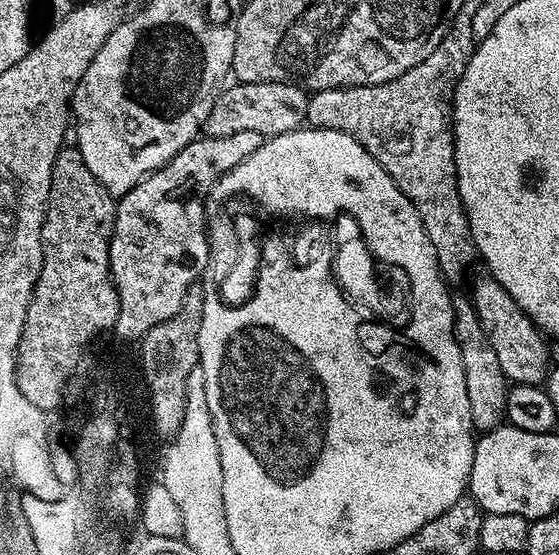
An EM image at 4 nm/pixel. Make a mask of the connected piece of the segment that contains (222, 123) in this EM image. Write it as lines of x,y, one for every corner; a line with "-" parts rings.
289,80
267,82
233,82
222,87
211,106
211,114
203,121
204,135
227,138
227,134
239,134
239,130
255,130
262,138
296,132
306,123
305,111
309,96
300,83

